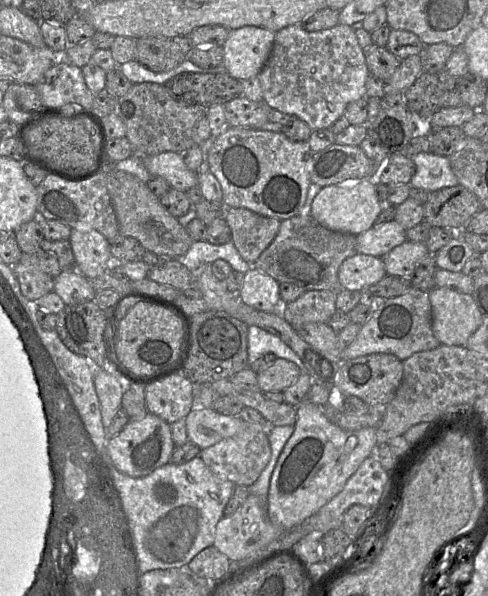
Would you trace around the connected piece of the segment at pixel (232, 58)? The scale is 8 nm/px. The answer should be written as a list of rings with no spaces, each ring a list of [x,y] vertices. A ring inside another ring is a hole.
[[[244,26],[230,30],[223,47],[223,69],[237,80],[258,76],[265,65],[275,39],[275,32]]]

